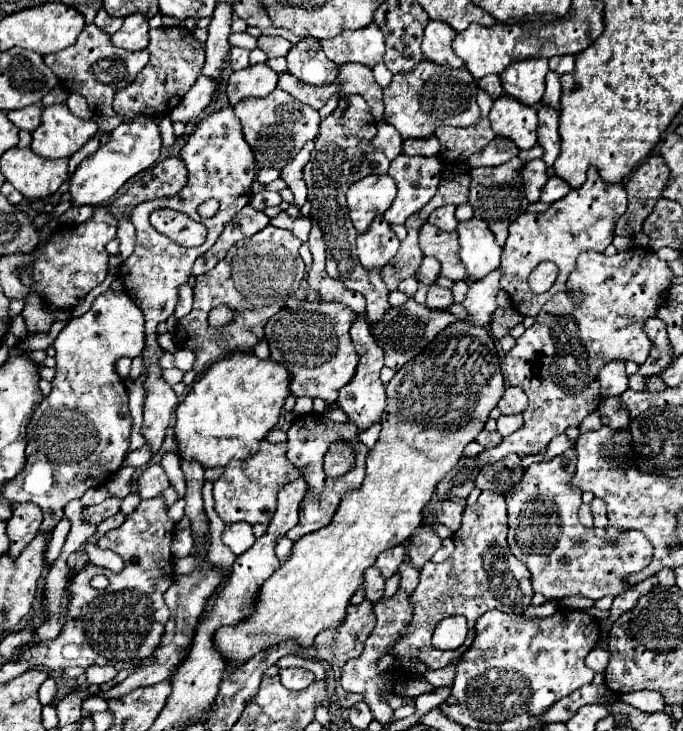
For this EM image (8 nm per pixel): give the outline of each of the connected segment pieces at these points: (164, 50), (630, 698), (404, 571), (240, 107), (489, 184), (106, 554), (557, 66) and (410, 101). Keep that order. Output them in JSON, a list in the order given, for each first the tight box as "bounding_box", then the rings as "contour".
[{"bounding_box":[113,28,205,122],"contour":[[[157,28],[151,30],[149,40],[149,64],[139,72],[139,76],[119,94],[115,94],[113,108],[117,114],[125,114],[125,122],[133,120],[137,114],[145,116],[165,116],[169,114],[185,96],[185,92],[193,86],[197,76],[201,74],[201,68],[205,64],[205,46],[193,38],[189,30],[183,28]]]},{"bounding_box":[619,690,665,714],"contour":[[[639,690],[639,692],[627,692],[619,696],[623,702],[651,714],[651,712],[659,712],[665,710],[665,702],[661,698],[659,692],[651,692],[651,690]]]},{"bounding_box":[399,564,419,594],"contour":[[[403,564],[399,566],[401,568],[401,582],[399,582],[399,590],[411,594],[417,586],[417,578],[419,578],[419,570],[413,568],[411,564]]]},{"bounding_box":[235,90,319,170],"contour":[[[273,90],[265,98],[249,98],[239,102],[235,108],[235,116],[241,120],[243,136],[247,144],[255,152],[255,162],[259,168],[277,168],[281,170],[287,162],[291,162],[299,150],[309,142],[315,140],[319,134],[319,112],[311,106],[299,102],[291,94],[283,90]]]},{"bounding_box":[469,158,529,246],"contour":[[[513,158],[511,162],[505,162],[501,166],[483,166],[483,168],[471,168],[471,194],[469,194],[469,204],[475,210],[475,218],[483,218],[489,226],[489,230],[495,234],[495,242],[499,246],[505,246],[507,240],[507,228],[509,224],[523,212],[527,212],[529,200],[525,198],[521,178],[517,176],[519,166],[523,162],[519,158]]]},{"bounding_box":[85,544,123,572],"contour":[[[87,544],[85,546],[85,552],[89,556],[89,560],[95,564],[95,566],[103,566],[103,568],[109,568],[111,572],[121,572],[123,570],[123,560],[111,552],[111,550],[101,550],[97,548],[95,544]]]},{"bounding_box":[549,58,575,74],"contour":[[[551,58],[549,60],[549,68],[557,74],[567,74],[573,70],[573,66],[575,66],[573,58]]]},{"bounding_box":[385,60,479,138],"contour":[[[421,60],[421,64],[407,72],[395,74],[385,90],[385,122],[395,126],[403,138],[429,138],[437,126],[473,126],[479,122],[479,106],[475,102],[477,82],[467,68],[447,68]]]}]

